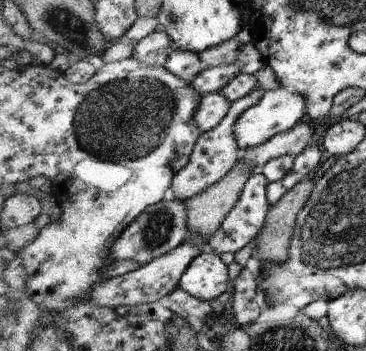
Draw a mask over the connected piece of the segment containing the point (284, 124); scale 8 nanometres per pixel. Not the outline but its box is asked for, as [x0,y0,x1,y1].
[233,86,306,151]

